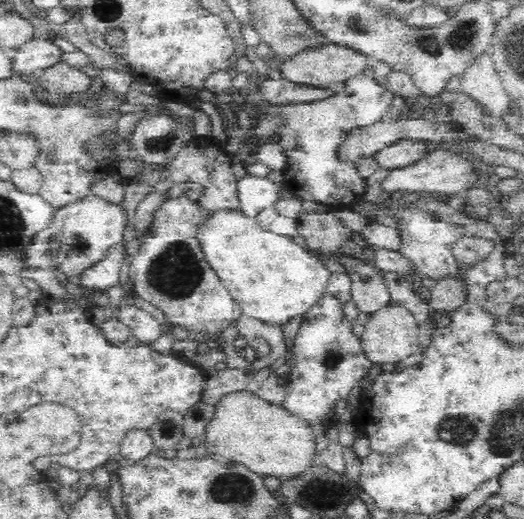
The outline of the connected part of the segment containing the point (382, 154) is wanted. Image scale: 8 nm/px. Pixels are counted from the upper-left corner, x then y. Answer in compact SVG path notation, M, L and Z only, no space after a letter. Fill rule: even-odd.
M403 138L376 151L373 156L379 167L383 169L401 169L419 161L429 148L428 143L417 138Z

